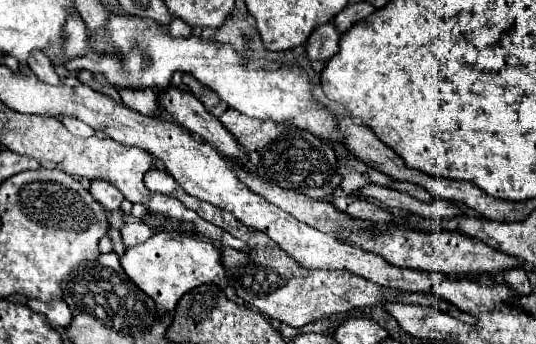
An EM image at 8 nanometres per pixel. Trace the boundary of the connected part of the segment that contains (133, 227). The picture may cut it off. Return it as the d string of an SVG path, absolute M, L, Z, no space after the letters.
M130 222L130 224L122 226L120 234L122 234L124 244L130 248L130 246L144 244L150 238L150 234L154 234L154 230L148 224L144 224L144 222Z

